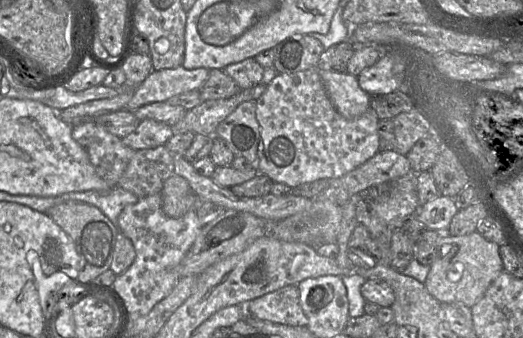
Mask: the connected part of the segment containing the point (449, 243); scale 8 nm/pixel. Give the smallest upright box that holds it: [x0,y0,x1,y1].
[425,231,504,308]

